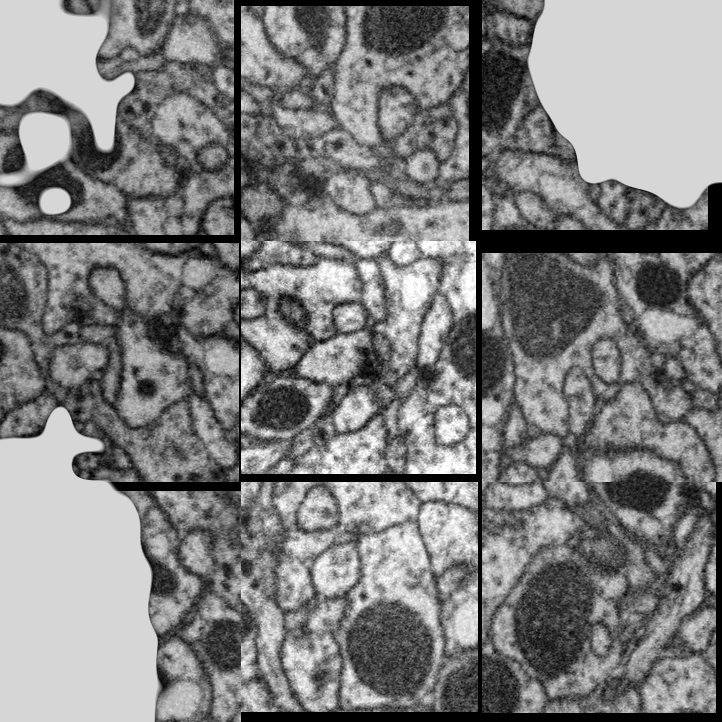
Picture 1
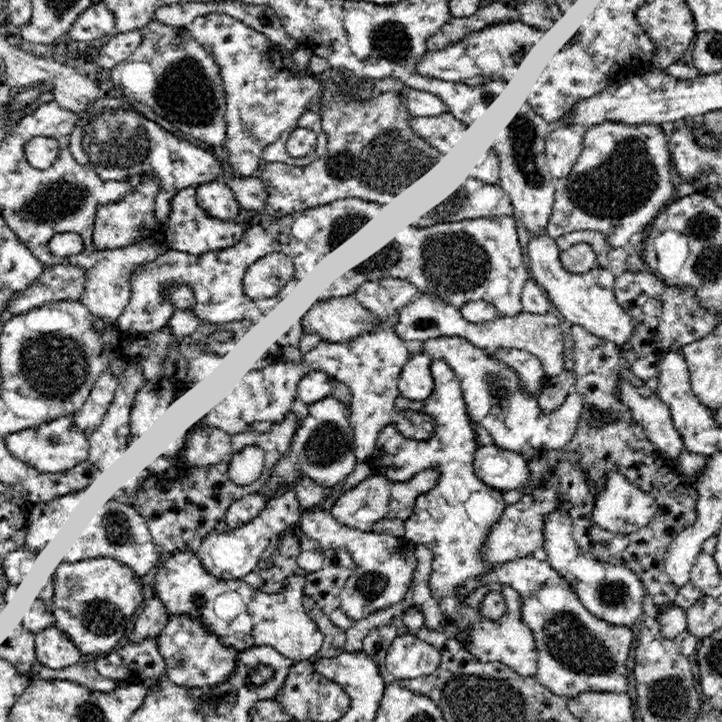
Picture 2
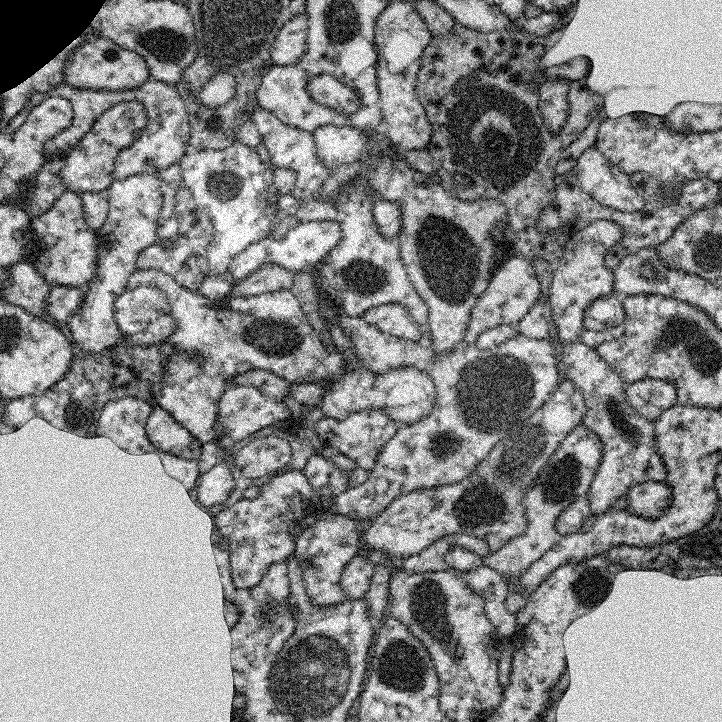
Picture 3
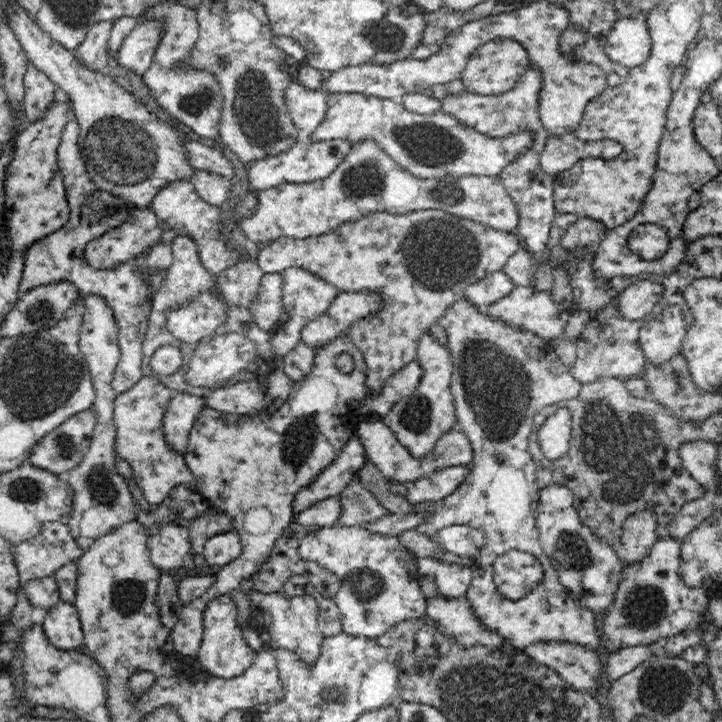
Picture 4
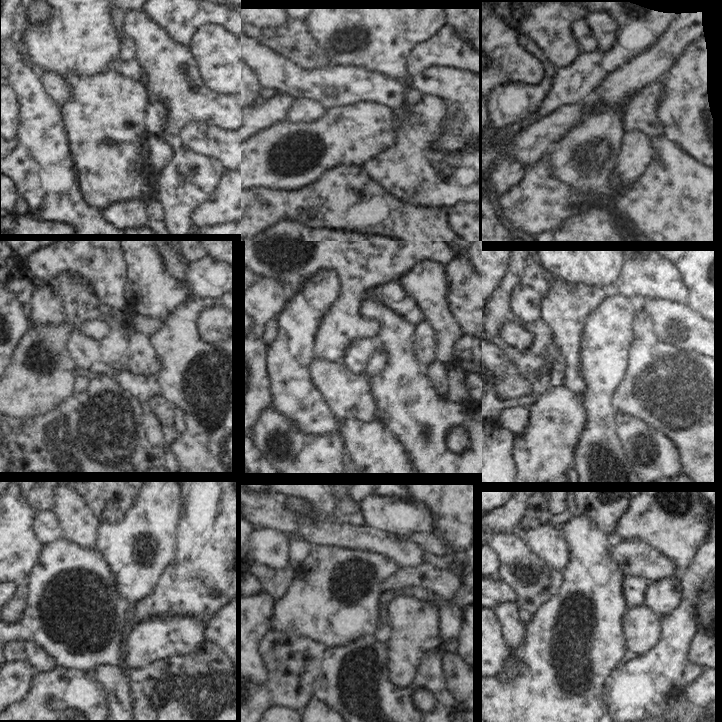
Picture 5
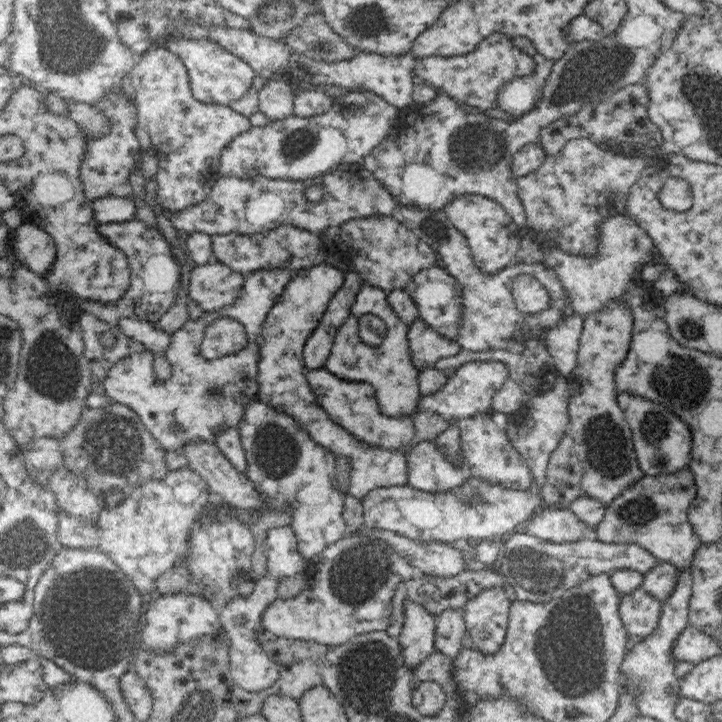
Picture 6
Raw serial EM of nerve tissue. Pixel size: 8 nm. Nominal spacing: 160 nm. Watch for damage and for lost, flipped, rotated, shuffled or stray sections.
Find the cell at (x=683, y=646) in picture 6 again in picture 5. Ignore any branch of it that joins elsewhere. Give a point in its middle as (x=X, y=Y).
(x=704, y=651)

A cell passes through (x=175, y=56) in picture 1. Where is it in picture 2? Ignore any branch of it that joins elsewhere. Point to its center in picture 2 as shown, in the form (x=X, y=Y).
(x=715, y=485)

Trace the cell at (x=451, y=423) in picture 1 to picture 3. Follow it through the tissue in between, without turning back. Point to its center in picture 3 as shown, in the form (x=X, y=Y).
(x=323, y=477)

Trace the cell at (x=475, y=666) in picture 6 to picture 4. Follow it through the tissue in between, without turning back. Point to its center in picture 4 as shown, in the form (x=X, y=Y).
(x=116, y=585)

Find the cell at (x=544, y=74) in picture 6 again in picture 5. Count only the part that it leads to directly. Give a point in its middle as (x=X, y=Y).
(x=513, y=102)

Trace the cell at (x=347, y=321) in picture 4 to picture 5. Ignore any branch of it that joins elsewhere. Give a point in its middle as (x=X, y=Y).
(x=393, y=295)

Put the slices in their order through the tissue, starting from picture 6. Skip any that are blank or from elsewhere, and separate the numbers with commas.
6, 5, 4, 3, 2, 1

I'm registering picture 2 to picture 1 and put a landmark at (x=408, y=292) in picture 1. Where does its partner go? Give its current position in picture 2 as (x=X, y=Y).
(x=425, y=312)

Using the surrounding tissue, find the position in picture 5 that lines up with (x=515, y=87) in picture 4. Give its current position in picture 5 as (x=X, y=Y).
(x=206, y=80)

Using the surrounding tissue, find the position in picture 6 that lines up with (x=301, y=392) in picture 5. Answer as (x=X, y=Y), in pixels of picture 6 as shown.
(x=297, y=401)

